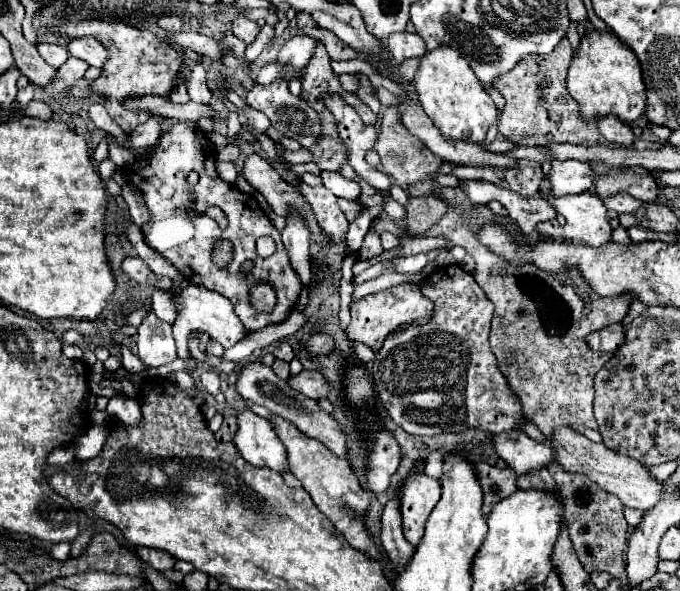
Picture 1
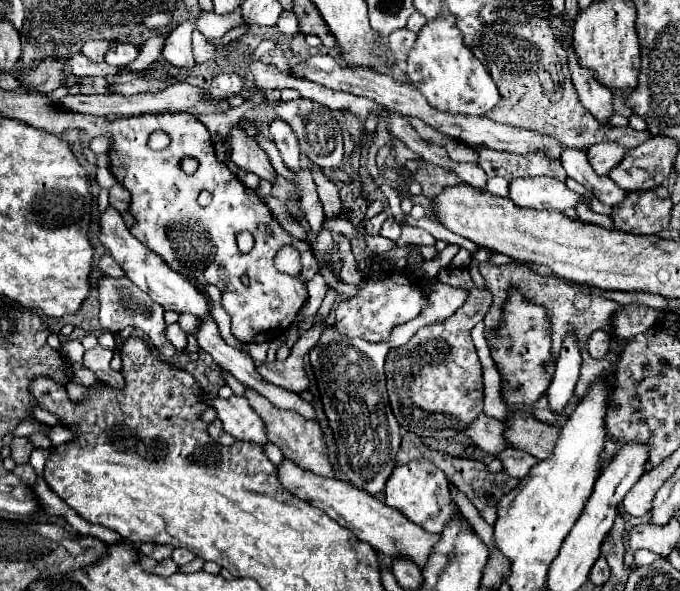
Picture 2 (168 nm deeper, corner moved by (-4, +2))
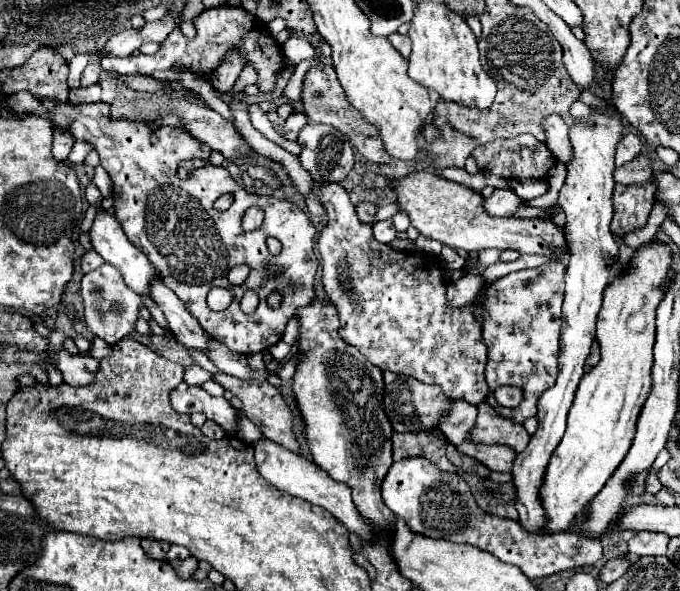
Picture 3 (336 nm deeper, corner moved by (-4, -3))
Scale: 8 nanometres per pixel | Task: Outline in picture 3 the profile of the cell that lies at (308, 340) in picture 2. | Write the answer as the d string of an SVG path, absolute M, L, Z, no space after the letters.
M213 343L209 347L209 351L205 351L207 357L215 363L215 367L223 373L229 373L229 375L235 375L239 379L259 379L259 381L265 381L269 377L269 371L267 369L261 369L261 371L251 371L249 363L247 363L247 357L241 355L241 353L233 353L229 347L221 345L221 343Z

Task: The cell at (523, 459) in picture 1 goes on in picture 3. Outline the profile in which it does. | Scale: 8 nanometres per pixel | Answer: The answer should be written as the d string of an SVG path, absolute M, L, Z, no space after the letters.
M451 401L449 413L441 419L441 433L449 439L449 443L459 445L465 439L469 439L469 429L475 425L477 419L477 407L469 405L467 401Z

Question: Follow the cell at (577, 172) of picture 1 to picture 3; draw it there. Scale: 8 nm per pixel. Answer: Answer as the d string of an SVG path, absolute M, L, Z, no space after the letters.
M633 133L625 135L625 137L621 139L621 143L619 143L619 147L617 147L615 165L621 167L621 165L625 165L627 161L635 159L635 157L641 153L641 147L643 147L643 143L641 143L641 137L639 137L639 135L633 135Z

